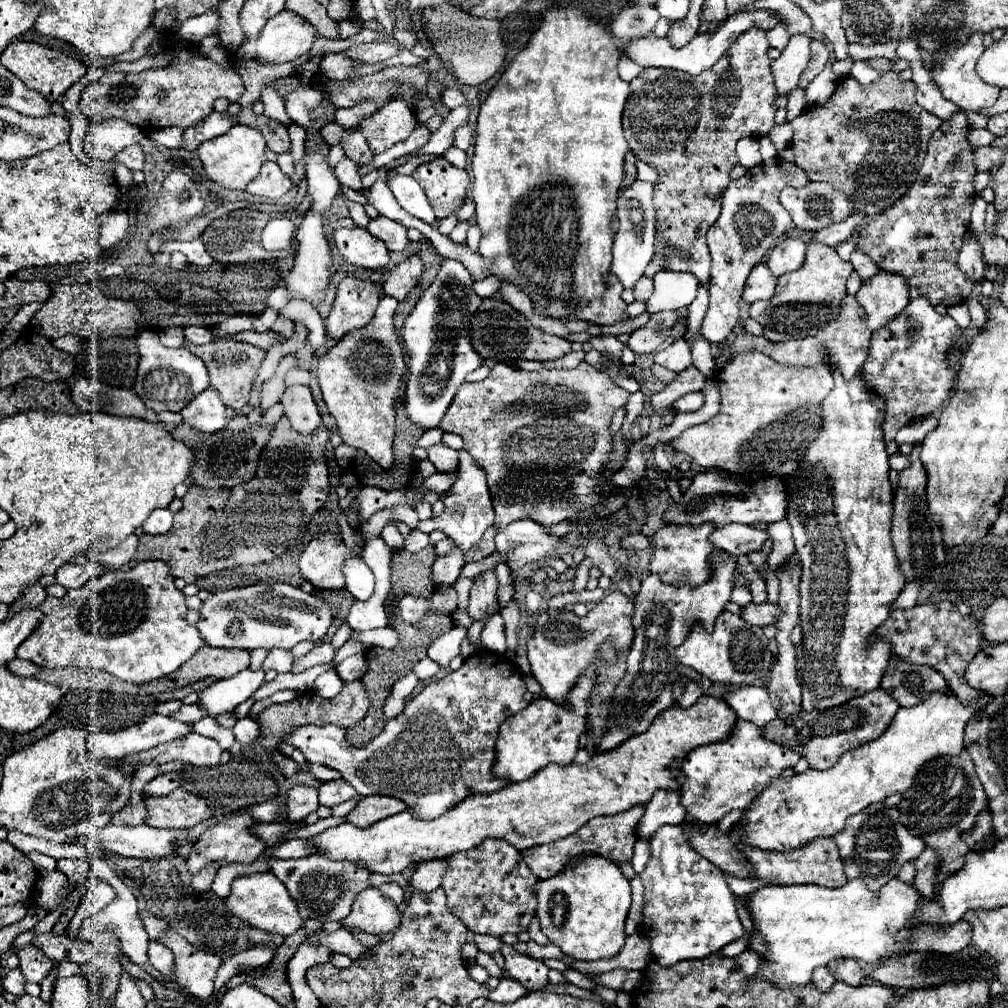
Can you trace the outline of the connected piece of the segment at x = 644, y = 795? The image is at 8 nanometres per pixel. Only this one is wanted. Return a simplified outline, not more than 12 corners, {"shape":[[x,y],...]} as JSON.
{"shape":[[703,695],[585,765],[413,809],[341,823],[313,853],[371,873],[469,851],[523,851],[597,815],[679,789],[689,751],[737,715]]}

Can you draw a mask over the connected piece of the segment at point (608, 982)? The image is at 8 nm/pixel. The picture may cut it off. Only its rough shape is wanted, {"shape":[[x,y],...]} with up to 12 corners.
{"shape":[[615,969],[597,977],[599,981],[605,987],[621,989],[621,985],[627,979],[625,969]]}

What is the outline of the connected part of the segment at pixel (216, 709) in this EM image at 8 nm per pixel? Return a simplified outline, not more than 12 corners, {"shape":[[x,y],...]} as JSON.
{"shape":[[245,669],[199,693],[211,717],[231,713],[263,683]]}

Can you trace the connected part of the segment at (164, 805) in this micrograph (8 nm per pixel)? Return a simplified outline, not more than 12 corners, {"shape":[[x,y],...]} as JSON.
{"shape":[[185,789],[149,797],[147,825],[187,829],[211,817]]}

